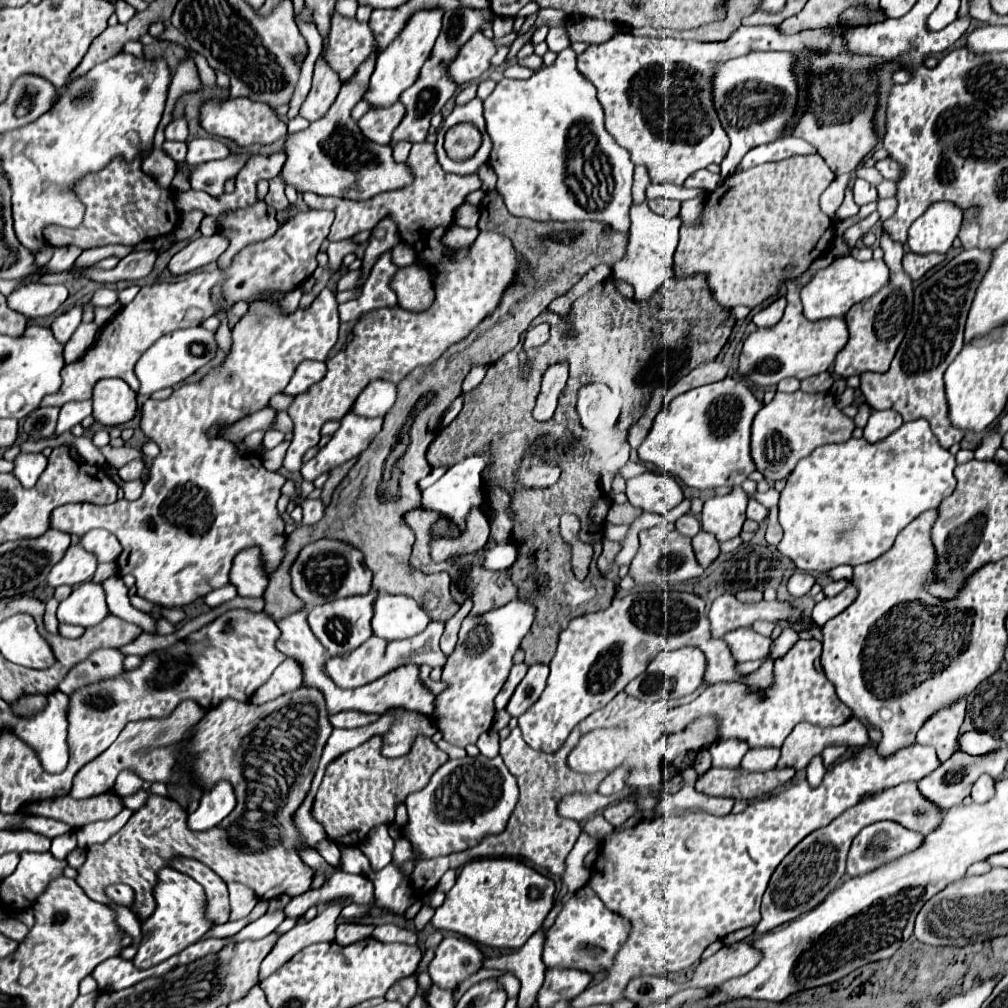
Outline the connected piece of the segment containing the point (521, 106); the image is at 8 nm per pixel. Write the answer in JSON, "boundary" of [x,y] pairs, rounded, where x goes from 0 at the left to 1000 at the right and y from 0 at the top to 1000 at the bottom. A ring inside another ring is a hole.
{"boundary":[[[566,47],[559,49],[551,63],[537,66],[523,80],[497,78],[491,90],[479,100],[483,132],[489,148],[485,162],[493,172],[493,189],[499,193],[503,209],[511,215],[523,215],[531,219],[598,219],[606,227],[624,227],[624,205],[626,205],[626,184],[628,164],[624,152],[610,144],[610,138],[602,132],[598,122],[598,106],[592,100],[590,86],[582,80],[570,63]],[[580,164],[594,166],[594,186],[580,186],[578,174]]]}

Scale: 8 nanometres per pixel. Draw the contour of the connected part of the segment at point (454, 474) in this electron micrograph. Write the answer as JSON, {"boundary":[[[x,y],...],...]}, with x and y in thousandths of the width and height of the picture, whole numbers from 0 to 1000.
{"boundary":[[[481,447],[481,449],[473,449],[473,451],[467,451],[459,457],[455,457],[453,461],[445,463],[445,467],[436,475],[432,477],[428,483],[424,483],[420,487],[420,503],[422,505],[430,505],[430,507],[438,507],[441,509],[443,513],[451,515],[455,525],[459,527],[459,517],[463,513],[463,509],[467,507],[467,503],[471,501],[479,501],[479,487],[477,487],[477,467],[487,459],[487,449]]]}

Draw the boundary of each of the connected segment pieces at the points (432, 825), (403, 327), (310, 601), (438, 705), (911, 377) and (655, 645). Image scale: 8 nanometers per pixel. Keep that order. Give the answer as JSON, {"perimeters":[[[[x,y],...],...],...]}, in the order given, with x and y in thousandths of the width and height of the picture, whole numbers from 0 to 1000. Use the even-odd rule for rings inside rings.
{"perimeters":[[[[479,749],[473,751],[461,751],[461,753],[449,753],[438,759],[428,775],[424,777],[422,783],[408,787],[402,795],[404,805],[406,805],[406,814],[402,820],[402,826],[408,834],[410,840],[420,840],[420,850],[438,850],[438,848],[447,848],[451,844],[461,844],[469,838],[473,838],[479,830],[497,826],[505,814],[507,805],[513,799],[515,783],[513,783],[513,773],[505,767],[497,751],[483,753]]],[[[418,140],[412,142],[408,146],[408,152],[402,160],[402,164],[406,166],[408,174],[410,174],[410,182],[394,188],[394,189],[386,189],[386,191],[376,191],[376,195],[368,195],[368,199],[348,199],[348,197],[334,197],[334,195],[313,195],[313,191],[305,191],[301,193],[301,201],[305,203],[305,207],[328,207],[332,209],[332,219],[328,223],[328,231],[326,231],[326,239],[340,239],[340,237],[348,237],[350,233],[358,231],[358,229],[368,229],[378,217],[388,217],[394,223],[394,231],[396,237],[400,241],[404,241],[406,245],[412,247],[414,259],[418,263],[424,263],[430,271],[432,271],[432,299],[428,301],[426,307],[410,311],[410,309],[402,309],[396,303],[392,305],[384,305],[384,307],[372,307],[368,311],[362,311],[360,314],[356,314],[352,326],[350,326],[350,336],[344,340],[342,346],[338,346],[332,354],[324,356],[324,370],[318,378],[311,380],[303,390],[295,392],[291,396],[291,400],[285,406],[285,412],[291,416],[291,436],[289,441],[285,445],[281,463],[287,467],[297,467],[299,465],[299,453],[305,445],[313,443],[313,439],[316,438],[316,426],[320,420],[324,418],[338,418],[350,404],[352,396],[356,394],[356,390],[374,376],[382,376],[382,378],[390,378],[396,380],[402,372],[406,372],[414,362],[426,362],[430,358],[434,358],[439,348],[443,348],[445,342],[457,338],[459,334],[463,334],[463,330],[467,326],[471,326],[471,322],[475,322],[475,318],[479,318],[479,314],[483,314],[483,311],[487,311],[487,307],[491,307],[491,303],[495,303],[495,295],[501,291],[503,281],[509,279],[511,275],[511,267],[513,267],[513,251],[507,243],[507,239],[491,229],[479,229],[475,231],[475,235],[471,237],[469,243],[465,243],[459,249],[451,249],[445,247],[438,241],[438,235],[441,233],[441,229],[447,225],[449,221],[449,211],[451,211],[451,201],[459,201],[461,195],[473,188],[477,188],[477,178],[473,174],[449,174],[449,172],[441,172],[434,160],[432,154],[432,144],[426,140]]],[[[316,535],[309,541],[303,541],[287,564],[291,574],[291,586],[303,600],[320,600],[324,596],[332,596],[336,592],[348,592],[356,588],[364,588],[368,584],[368,566],[360,559],[360,549],[342,537],[332,535]]],[[[515,592],[479,610],[463,610],[459,614],[453,642],[439,662],[439,676],[445,678],[445,684],[432,691],[430,715],[434,715],[436,725],[443,737],[463,741],[487,721],[491,709],[489,693],[501,680],[509,662],[509,648],[525,628],[529,614],[531,600],[517,596]]],[[[961,247],[953,249],[947,257],[928,269],[922,277],[916,277],[908,285],[906,297],[906,314],[900,324],[900,332],[884,360],[882,370],[856,370],[854,372],[854,390],[858,392],[864,404],[886,406],[896,418],[918,416],[924,422],[924,428],[930,432],[936,445],[941,445],[945,439],[955,436],[955,428],[945,424],[941,418],[941,404],[938,394],[936,370],[941,360],[949,354],[955,344],[955,326],[957,316],[967,295],[967,289],[981,267],[983,249]]],[[[662,586],[662,602],[650,588],[624,588],[620,592],[610,592],[600,606],[568,614],[555,630],[539,689],[513,713],[519,735],[527,743],[551,747],[574,715],[600,701],[626,674],[642,664],[644,656],[654,646],[668,646],[674,642],[691,642],[697,646],[701,652],[697,678],[701,682],[713,676],[737,678],[737,670],[731,668],[731,658],[721,638],[705,632],[697,594],[688,588]]]]}

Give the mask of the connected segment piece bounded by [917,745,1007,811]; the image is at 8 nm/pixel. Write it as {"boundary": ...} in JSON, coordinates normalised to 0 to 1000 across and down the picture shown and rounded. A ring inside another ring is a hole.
{"boundary":[[[995,739],[995,743],[991,747],[987,747],[987,751],[963,751],[963,749],[955,747],[955,745],[951,745],[951,747],[945,747],[945,751],[939,753],[938,757],[934,757],[926,767],[916,771],[910,777],[910,783],[932,805],[939,805],[945,799],[951,799],[963,787],[963,779],[969,775],[971,767],[979,767],[979,769],[989,773],[989,771],[993,771],[997,759],[999,759],[999,739]]]}

